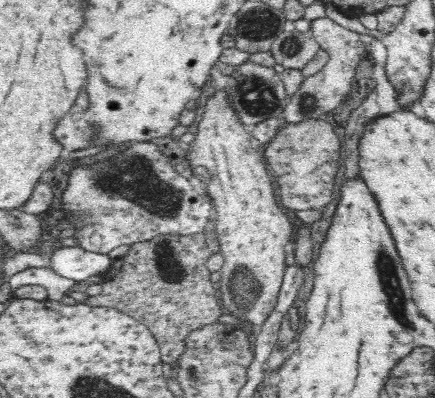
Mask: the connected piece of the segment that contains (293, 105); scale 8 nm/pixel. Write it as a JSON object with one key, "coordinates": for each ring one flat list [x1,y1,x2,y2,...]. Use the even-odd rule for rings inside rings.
{"coordinates":[[329,17,312,20,308,33,319,43,320,48,327,52,329,59,321,72,305,79,296,94,287,99,288,104,283,110,283,115,291,123,303,122,307,118,324,117,340,106,350,93,359,60,364,52,360,34,335,23]]}

